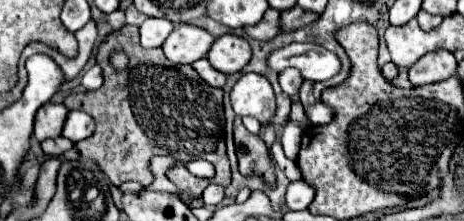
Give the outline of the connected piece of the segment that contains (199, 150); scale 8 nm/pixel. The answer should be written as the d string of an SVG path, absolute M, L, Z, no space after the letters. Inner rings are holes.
M125 25L113 33L109 33L105 37L105 41L101 41L101 45L97 47L97 65L103 69L105 81L97 91L87 91L87 93L71 93L65 97L65 105L69 111L77 109L77 111L85 111L93 117L97 129L91 137L87 137L85 141L75 143L73 147L73 159L83 159L83 161L95 161L99 165L99 169L111 179L113 185L121 185L123 181L137 181L141 185L151 185L153 183L153 175L149 171L149 159L153 155L171 155L177 159L193 159L193 157L203 157L207 161L213 161L217 157L217 161L213 161L215 165L215 177L209 179L199 179L195 175L191 175L185 167L173 167L167 171L169 181L173 181L179 189L181 199L189 205L189 201L193 199L201 199L203 189L209 183L217 183L227 187L231 183L231 169L229 169L229 161L225 153L225 117L219 109L219 101L223 101L223 91L215 89L211 85L207 85L197 71L191 65L175 65L171 63L165 55L163 49L143 49L139 43L139 29L133 25ZM113 49L123 49L129 55L129 67L125 71L115 73L113 67L109 65L109 53Z

